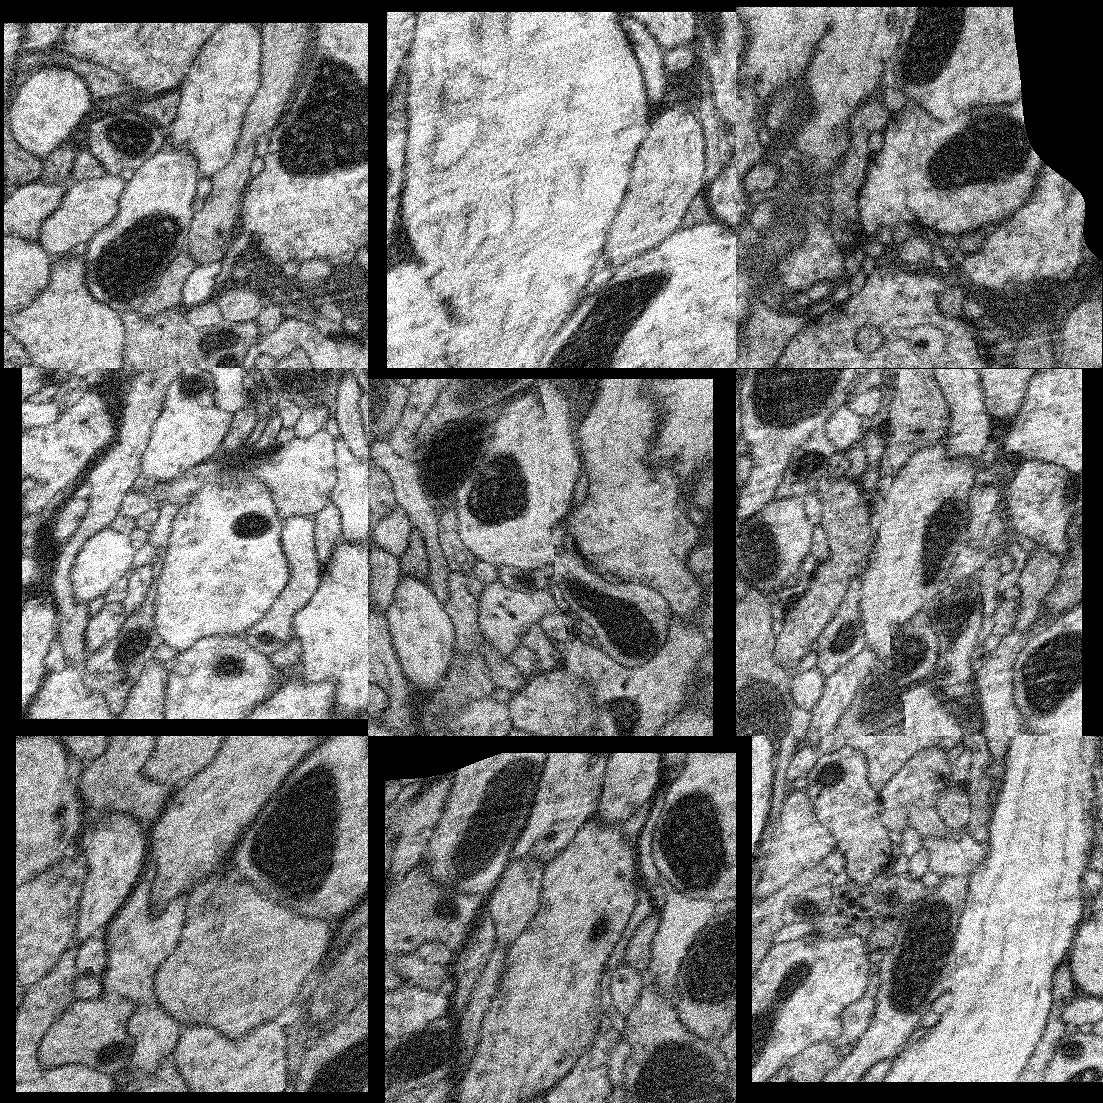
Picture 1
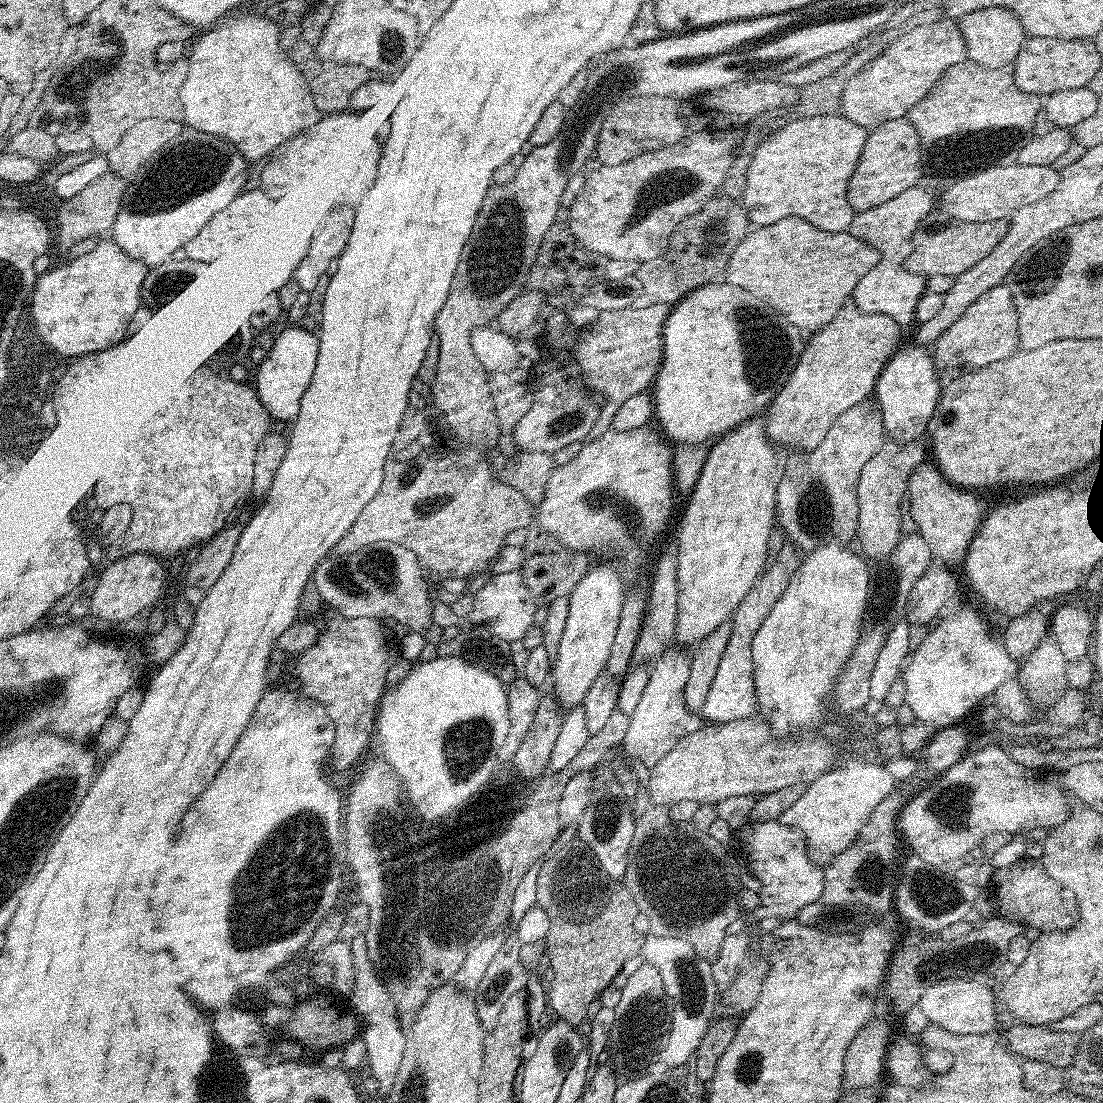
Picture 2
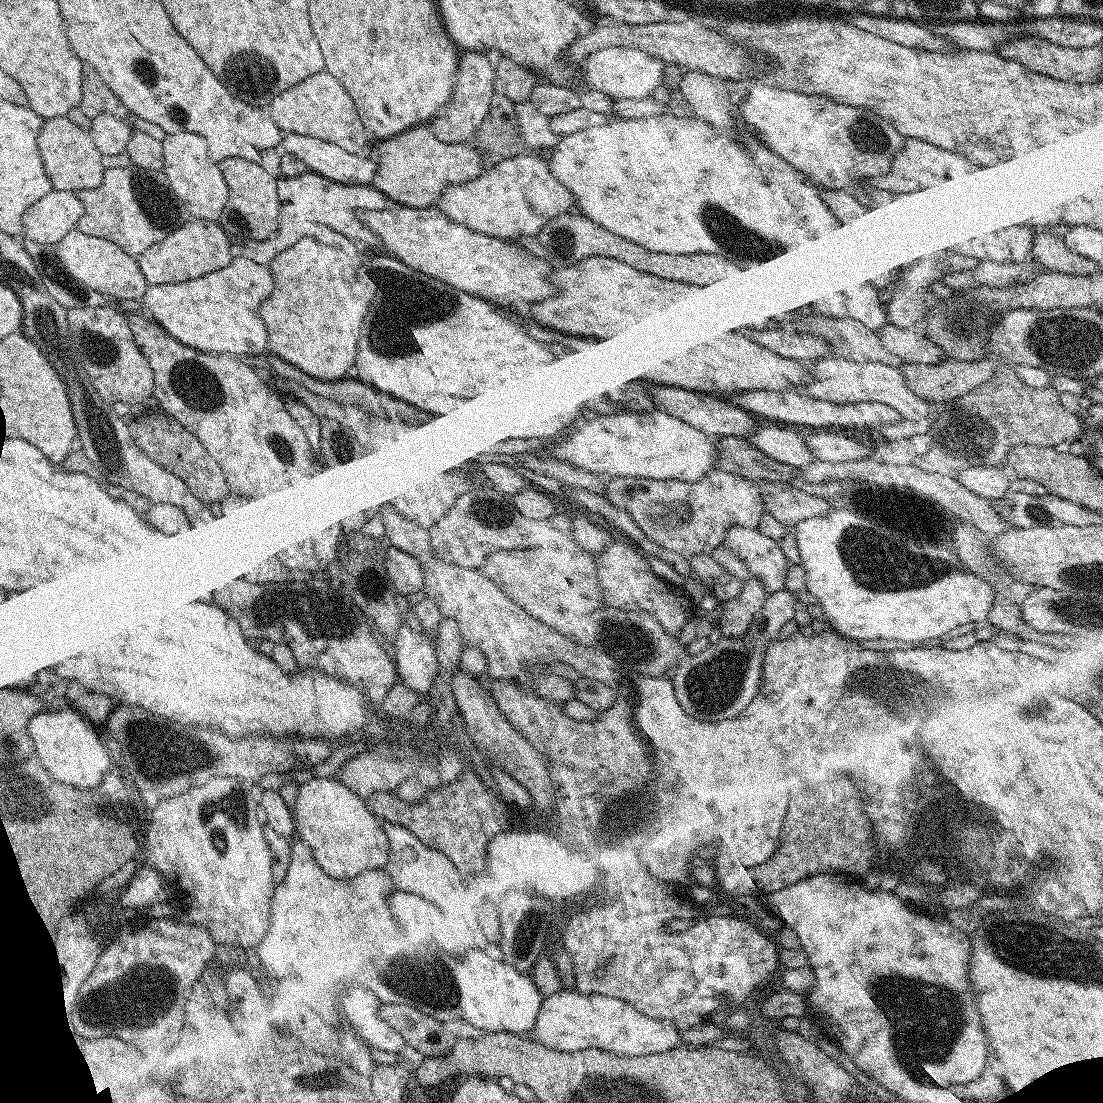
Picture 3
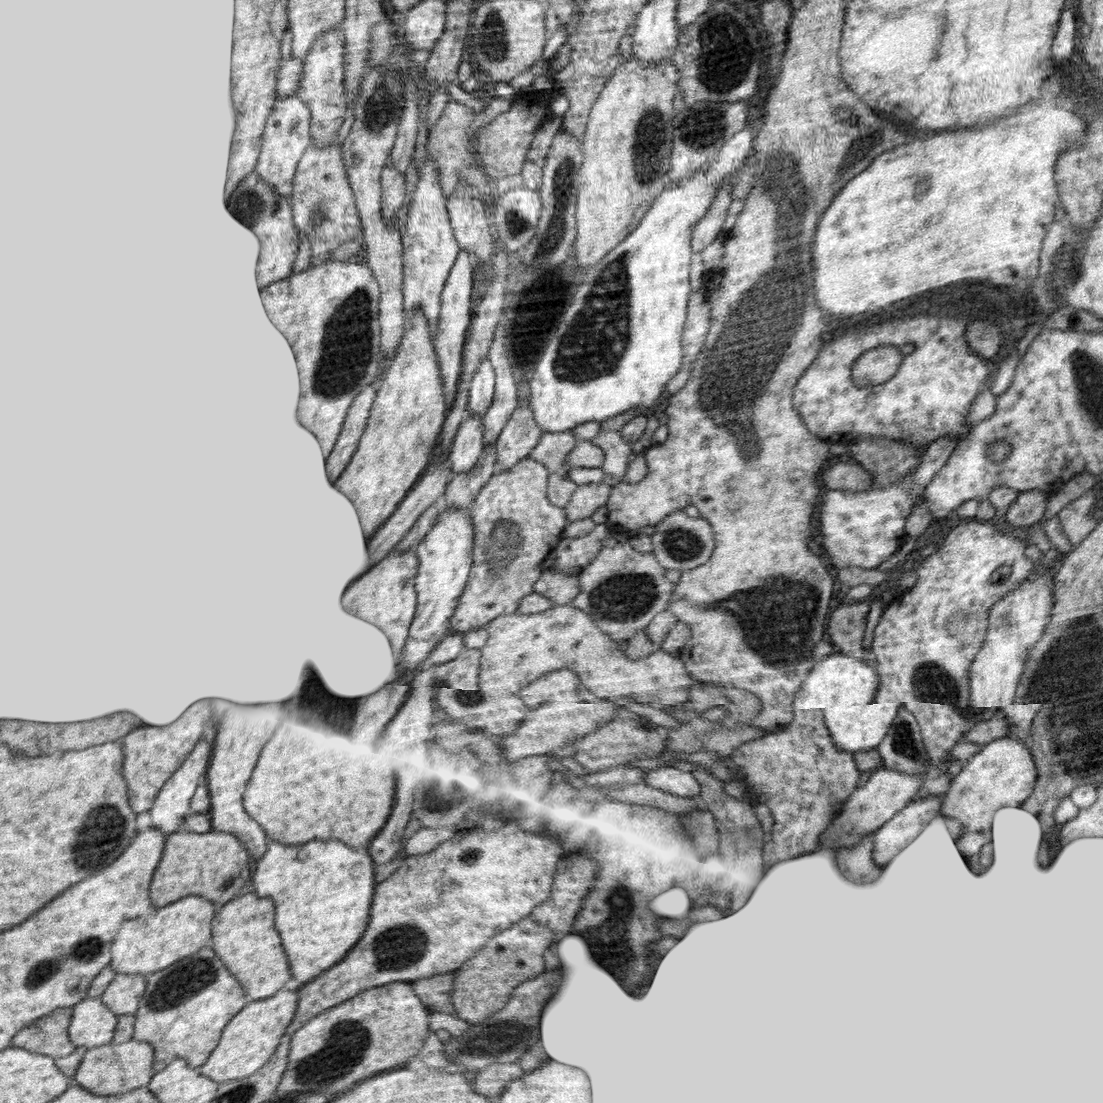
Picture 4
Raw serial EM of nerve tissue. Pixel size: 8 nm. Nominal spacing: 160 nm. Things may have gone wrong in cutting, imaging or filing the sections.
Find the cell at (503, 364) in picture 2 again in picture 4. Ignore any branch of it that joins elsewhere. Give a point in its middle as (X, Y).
(676, 782)

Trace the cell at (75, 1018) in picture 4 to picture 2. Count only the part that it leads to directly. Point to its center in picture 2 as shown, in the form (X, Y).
(1072, 106)

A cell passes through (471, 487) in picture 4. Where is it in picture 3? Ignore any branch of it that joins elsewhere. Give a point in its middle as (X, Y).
(739, 456)

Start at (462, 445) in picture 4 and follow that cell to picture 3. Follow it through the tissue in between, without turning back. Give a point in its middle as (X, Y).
(783, 444)

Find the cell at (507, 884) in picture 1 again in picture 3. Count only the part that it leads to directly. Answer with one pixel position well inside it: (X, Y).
(1086, 65)

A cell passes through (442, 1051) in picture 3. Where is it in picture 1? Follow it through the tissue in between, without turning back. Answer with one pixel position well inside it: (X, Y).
(167, 291)

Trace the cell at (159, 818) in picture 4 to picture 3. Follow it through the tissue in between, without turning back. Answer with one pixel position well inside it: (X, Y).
(332, 162)

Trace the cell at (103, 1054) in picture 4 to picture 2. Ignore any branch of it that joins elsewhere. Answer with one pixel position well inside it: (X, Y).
(1046, 66)

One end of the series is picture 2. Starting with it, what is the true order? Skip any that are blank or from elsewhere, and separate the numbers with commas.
2, 1, 3, 4

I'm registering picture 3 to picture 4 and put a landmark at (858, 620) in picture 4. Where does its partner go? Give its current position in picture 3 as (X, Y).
(664, 878)

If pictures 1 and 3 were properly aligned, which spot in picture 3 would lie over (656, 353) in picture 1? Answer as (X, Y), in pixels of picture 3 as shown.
(1056, 1013)

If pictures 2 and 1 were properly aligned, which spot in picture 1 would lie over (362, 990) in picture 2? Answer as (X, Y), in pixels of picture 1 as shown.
(987, 597)

